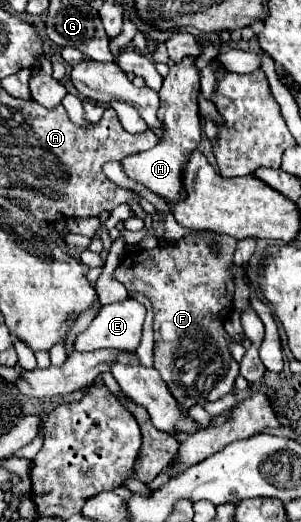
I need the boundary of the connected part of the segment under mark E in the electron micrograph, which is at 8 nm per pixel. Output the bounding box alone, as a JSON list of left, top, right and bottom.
[73,297,145,353]

